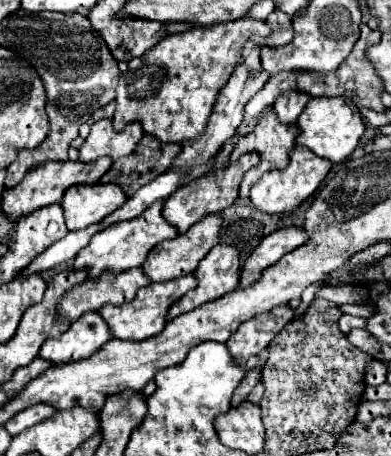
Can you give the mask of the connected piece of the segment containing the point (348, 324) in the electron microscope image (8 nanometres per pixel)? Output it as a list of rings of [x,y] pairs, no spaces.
[[[343,314],[341,322],[339,322],[343,334],[349,334],[353,328],[365,328],[365,324],[367,324],[365,318],[355,318],[355,316],[349,316],[349,314]]]

